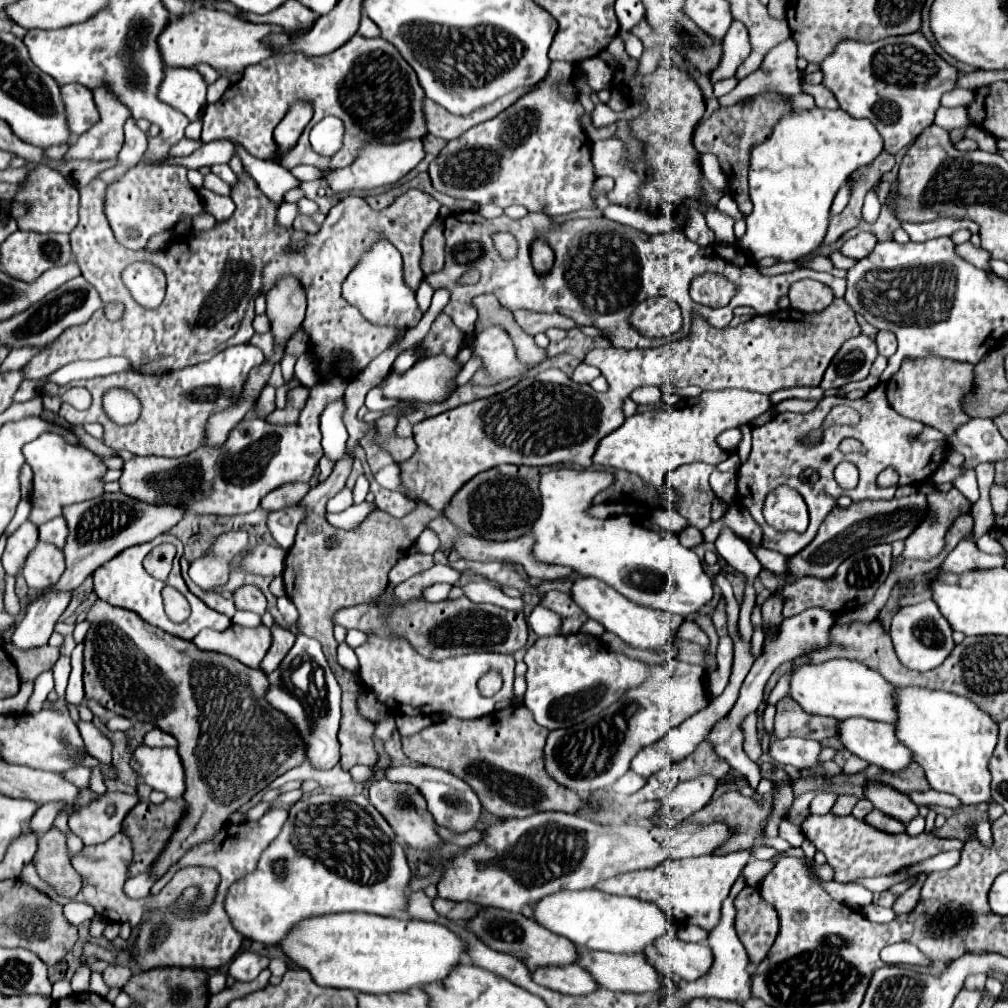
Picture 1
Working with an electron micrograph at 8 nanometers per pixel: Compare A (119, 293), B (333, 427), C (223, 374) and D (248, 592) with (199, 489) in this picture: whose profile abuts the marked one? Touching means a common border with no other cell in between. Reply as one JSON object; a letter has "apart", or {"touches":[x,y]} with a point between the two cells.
{"A":{"touches":[331,379]},"B":{"touches":[319,423]},"C":{"touches":[170,457]},"D":"apart"}

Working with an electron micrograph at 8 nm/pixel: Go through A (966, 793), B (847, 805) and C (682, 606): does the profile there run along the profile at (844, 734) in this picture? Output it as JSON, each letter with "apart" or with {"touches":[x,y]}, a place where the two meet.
{"A":{"touches":[902,742]},"B":"apart","C":"apart"}

